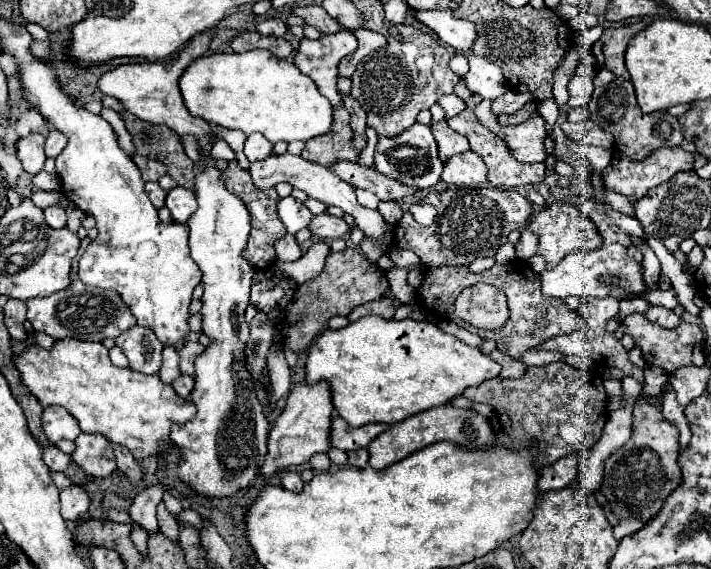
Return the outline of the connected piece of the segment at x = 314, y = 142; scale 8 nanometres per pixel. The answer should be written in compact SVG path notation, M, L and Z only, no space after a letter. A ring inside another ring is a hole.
M339 106L333 110L333 124L331 130L319 138L311 138L305 142L303 158L309 158L311 162L333 166L335 162L347 160L357 162L359 154L351 150L351 126L349 126L349 112Z

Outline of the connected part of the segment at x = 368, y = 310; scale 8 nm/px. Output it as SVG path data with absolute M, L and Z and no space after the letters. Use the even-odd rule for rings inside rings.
M383 296L383 298L375 300L375 302L367 302L363 306L357 306L347 318L349 318L349 322L355 322L357 318L363 318L363 316L369 316L369 314L375 314L375 316L391 320L393 314L395 314L395 304L393 304L391 298Z

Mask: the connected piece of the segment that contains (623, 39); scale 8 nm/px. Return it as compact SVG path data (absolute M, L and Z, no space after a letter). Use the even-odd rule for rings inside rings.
M635 22L635 24L625 24L619 28L605 28L603 36L599 38L599 42L595 42L593 46L593 54L599 60L599 66L607 68L609 72L613 72L615 76L627 80L627 68L623 66L623 54L627 48L627 42L645 28L645 22Z

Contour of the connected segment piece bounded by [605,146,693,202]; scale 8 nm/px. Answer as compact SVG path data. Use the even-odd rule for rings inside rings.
M681 146L675 148L663 148L657 150L655 154L651 154L651 158L643 160L643 162L635 162L633 158L627 158L625 154L615 152L611 164L605 168L605 186L609 190L615 190L623 196L627 196L631 202L637 202L639 198L643 198L651 188L667 182L671 176L675 176L681 170L693 170L693 154L685 152Z

